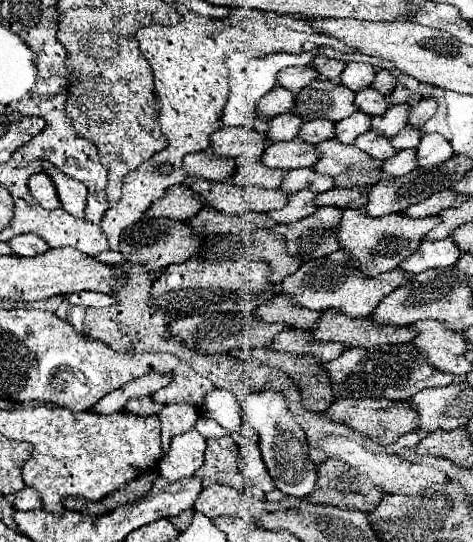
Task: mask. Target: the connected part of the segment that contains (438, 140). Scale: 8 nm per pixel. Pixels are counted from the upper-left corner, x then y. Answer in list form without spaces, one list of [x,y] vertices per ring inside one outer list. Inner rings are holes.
[[[424,134],[416,148],[420,168],[434,168],[452,158],[452,146],[440,134]]]

